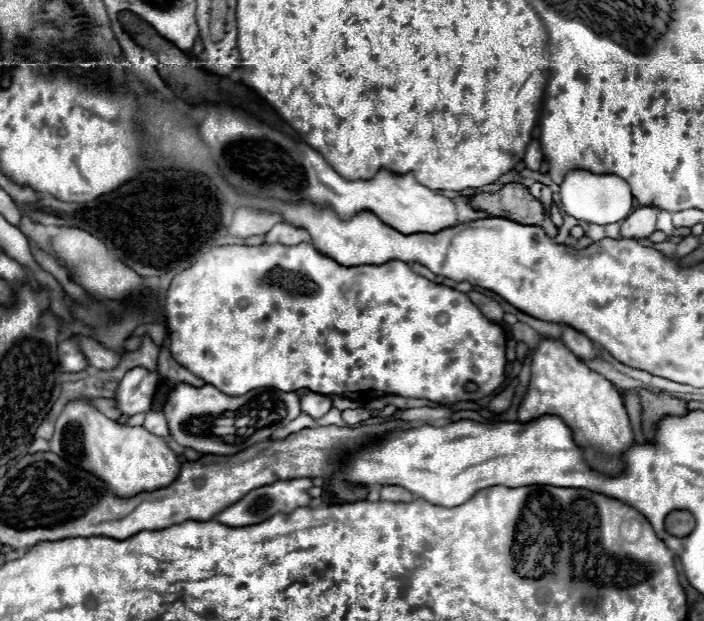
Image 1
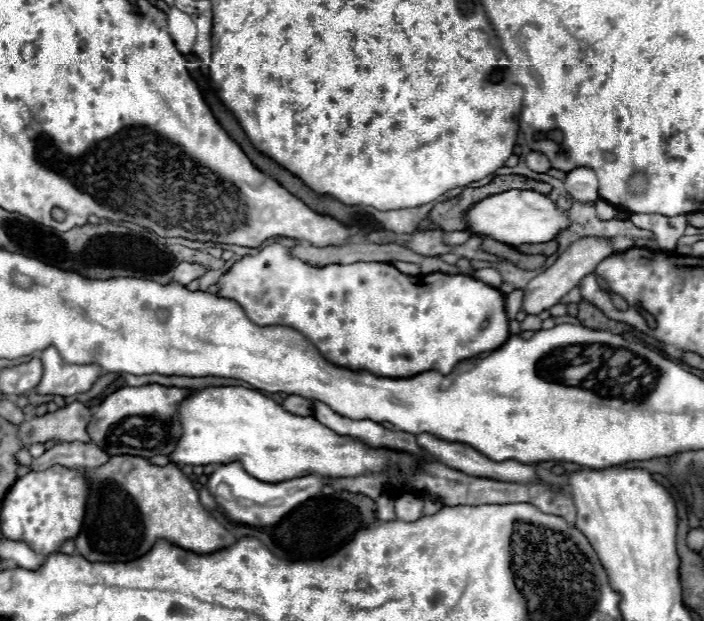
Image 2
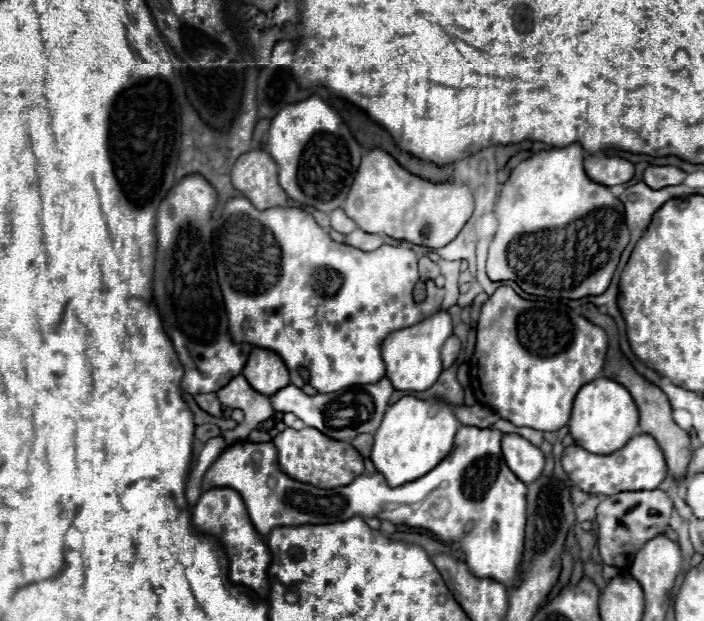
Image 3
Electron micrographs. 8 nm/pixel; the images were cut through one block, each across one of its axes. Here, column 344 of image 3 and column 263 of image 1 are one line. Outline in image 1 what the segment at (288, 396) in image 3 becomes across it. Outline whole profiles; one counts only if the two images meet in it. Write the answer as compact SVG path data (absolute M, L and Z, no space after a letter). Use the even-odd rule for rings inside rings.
M176 384L170 390L168 400L160 412L168 420L170 438L174 438L180 446L192 448L202 454L226 456L268 440L276 428L282 428L288 422L292 422L302 410L300 410L300 396L296 392L282 392L276 388L256 388L242 396L228 396L218 388L214 388L212 384L204 384L200 388L190 384Z

